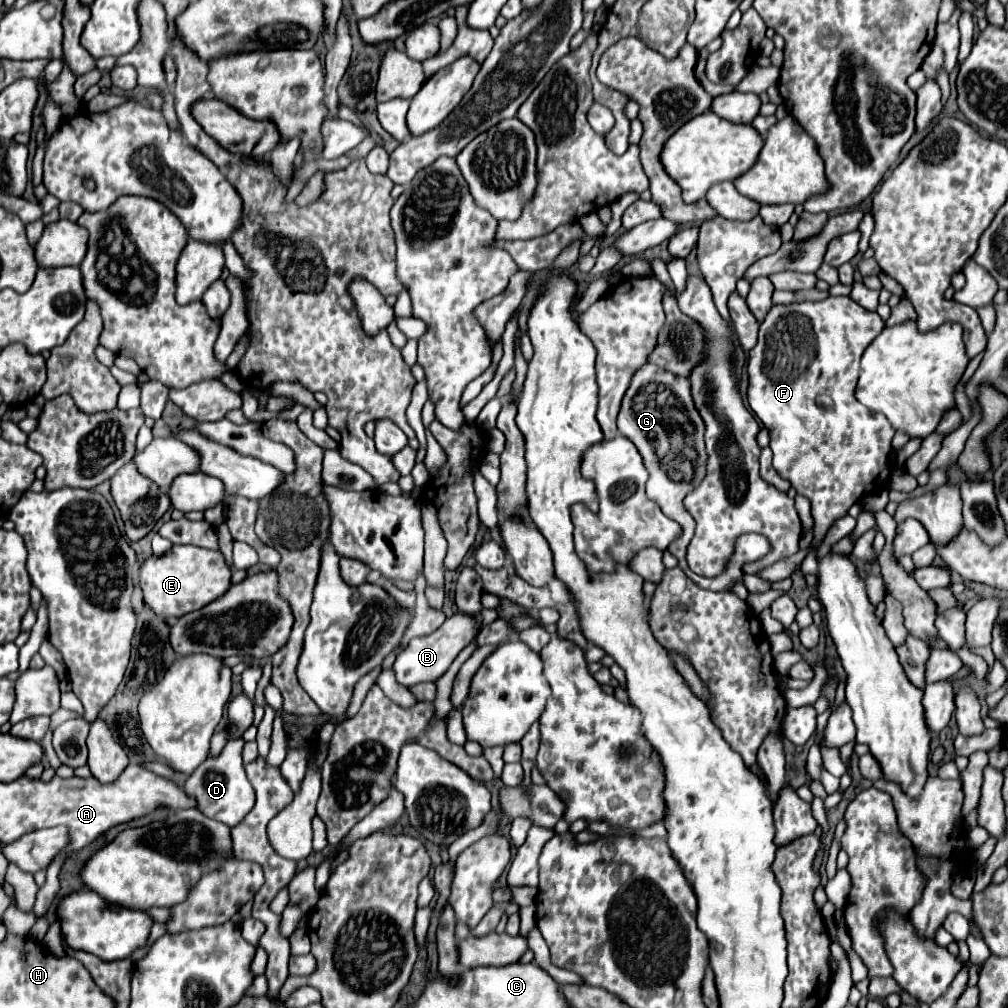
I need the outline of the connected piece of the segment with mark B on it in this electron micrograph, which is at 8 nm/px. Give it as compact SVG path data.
M458 611L456 615L448 617L444 621L444 625L438 631L434 631L432 635L412 639L408 643L408 647L398 655L398 659L394 663L398 683L410 687L414 683L436 681L442 673L446 673L446 669L452 665L452 661L458 657L458 653L476 639L478 633L480 633L480 619L474 617L474 615L466 615L466 613Z

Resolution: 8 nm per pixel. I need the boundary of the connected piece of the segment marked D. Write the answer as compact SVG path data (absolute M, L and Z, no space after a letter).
M230 739L218 757L206 759L184 783L184 791L196 801L196 809L210 819L226 823L228 827L236 827L238 823L242 823L254 807L254 789L250 787L250 781L244 773L242 747L244 739Z

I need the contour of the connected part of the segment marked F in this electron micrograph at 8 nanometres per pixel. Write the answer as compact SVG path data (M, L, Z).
M850 297L774 305L760 325L758 343L748 351L748 405L770 431L774 469L792 483L798 495L808 497L812 503L816 521L812 545L818 545L832 523L838 517L844 517L862 495L882 491L890 481L892 437L896 431L882 413L870 411L854 397L860 377L860 357L882 327L884 321L878 313L858 307Z

